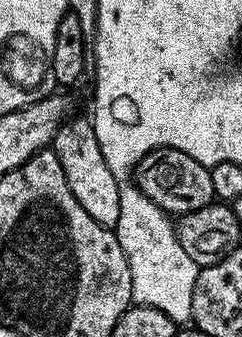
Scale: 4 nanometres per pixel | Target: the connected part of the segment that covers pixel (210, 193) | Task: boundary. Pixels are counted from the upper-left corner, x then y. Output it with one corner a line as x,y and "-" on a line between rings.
158,148
151,150
143,160
136,165
134,184
158,208
162,208
169,216
179,216
198,212
198,208
212,205
216,198
214,184
210,180
210,169
202,165
194,156
186,156
178,148

